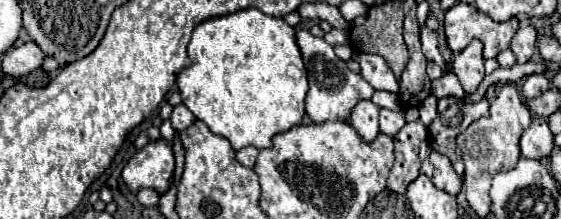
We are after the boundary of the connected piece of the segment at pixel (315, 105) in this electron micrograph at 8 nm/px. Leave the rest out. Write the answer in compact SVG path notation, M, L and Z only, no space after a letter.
M300 29L296 33L298 47L304 57L304 65L308 71L308 95L306 95L306 115L312 119L312 123L324 123L326 119L340 119L348 121L348 115L352 115L352 107L360 99L370 99L372 93L376 91L360 73L354 73L348 69L348 65L334 55L332 45L326 41L310 35L306 29Z

